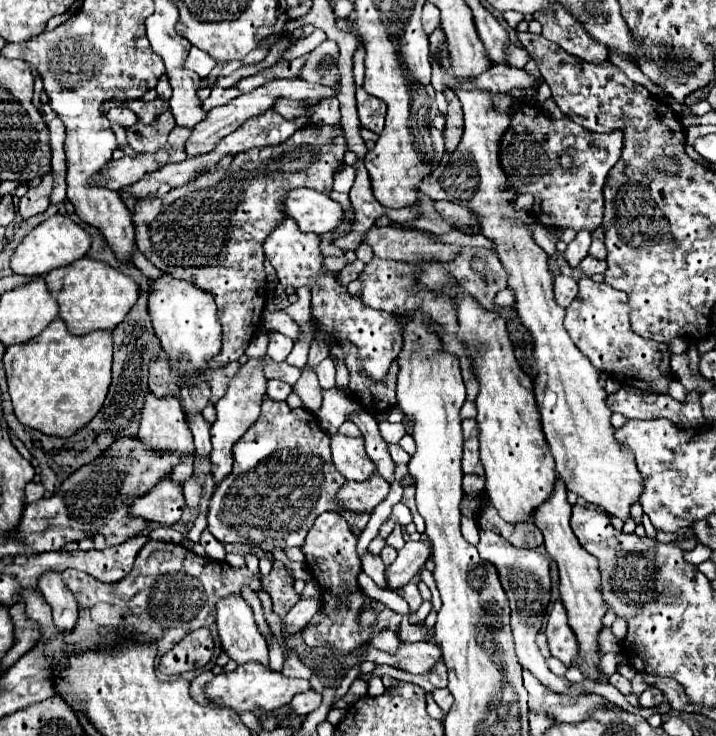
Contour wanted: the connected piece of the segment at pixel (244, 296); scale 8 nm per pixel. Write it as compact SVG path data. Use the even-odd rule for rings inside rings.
M306 125L282 145L238 153L228 167L214 165L214 169L206 169L206 173L200 173L194 181L190 181L190 185L174 187L162 197L144 197L134 203L132 221L136 227L136 247L140 253L148 257L162 273L190 281L214 295L218 305L218 319L222 325L222 349L218 357L210 361L212 371L238 361L258 331L266 303L266 297L262 297L266 295L262 243L270 235L270 229L278 227L286 219L286 193L296 187L308 187L328 195L332 191L332 175L342 165L346 149L346 137L340 125Z

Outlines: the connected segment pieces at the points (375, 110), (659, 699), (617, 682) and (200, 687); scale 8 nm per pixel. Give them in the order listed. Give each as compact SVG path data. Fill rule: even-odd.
M364 89L356 91L356 101L358 101L358 117L364 129L370 129L374 133L382 133L384 129L384 117L386 117L386 103Z
M648 687L642 695L640 695L640 705L642 707L660 707L662 703L666 703L668 699L666 699L666 695L660 691L660 689L656 689L656 687Z
M614 673L612 677L608 677L608 681L610 681L622 695L630 695L630 693L632 693L632 685L630 685L630 681L622 675Z
M204 671L204 673L200 673L198 677L194 677L190 681L190 695L200 705L208 705L208 699L204 697L204 683L210 681L210 677L214 677L214 673L212 671Z

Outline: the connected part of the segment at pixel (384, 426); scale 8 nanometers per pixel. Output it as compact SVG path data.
M382 421L380 423L380 433L382 433L382 439L386 443L398 443L404 435L406 435L406 429L402 423L388 423L388 421Z

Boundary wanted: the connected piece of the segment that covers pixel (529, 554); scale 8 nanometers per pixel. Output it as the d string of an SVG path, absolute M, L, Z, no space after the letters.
M480 529L480 543L476 545L480 557L484 561L490 561L500 577L500 583L506 591L506 597L510 601L510 623L512 623L512 635L516 641L516 655L520 659L520 665L526 667L534 677L538 677L542 681L542 685L546 685L548 689L556 691L556 693L566 693L572 697L584 695L584 691L578 691L574 687L568 685L568 681L564 677L556 677L548 667L544 657L538 651L536 645L536 635L542 627L542 619L546 615L546 607L550 603L550 561L546 555L536 553L532 549L518 549L512 543L508 543L500 533L488 531L488 529Z

